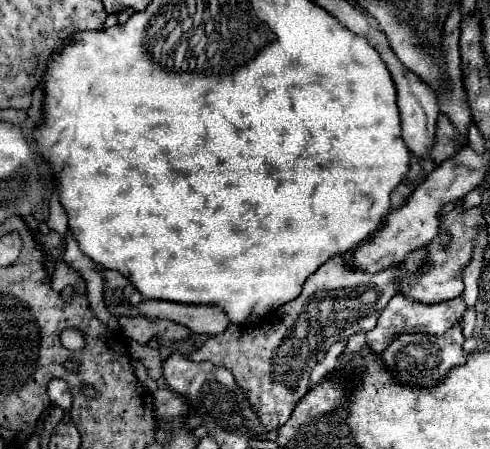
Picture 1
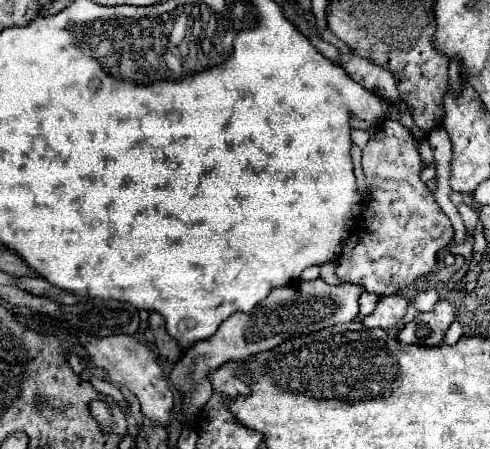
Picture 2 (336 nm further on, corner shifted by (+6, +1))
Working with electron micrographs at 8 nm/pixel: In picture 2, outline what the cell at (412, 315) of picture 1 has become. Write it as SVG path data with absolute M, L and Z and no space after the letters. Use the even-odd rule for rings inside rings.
M394 294L394 296L384 296L372 314L368 314L362 324L366 324L368 328L384 328L384 330L390 330L394 324L400 324L404 314L406 314L406 306L408 306L408 300L400 294Z

